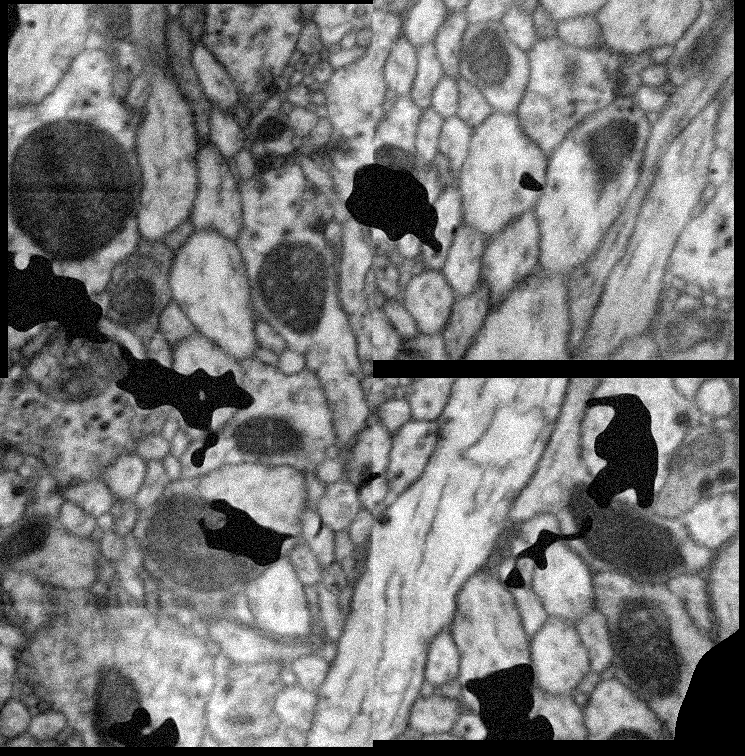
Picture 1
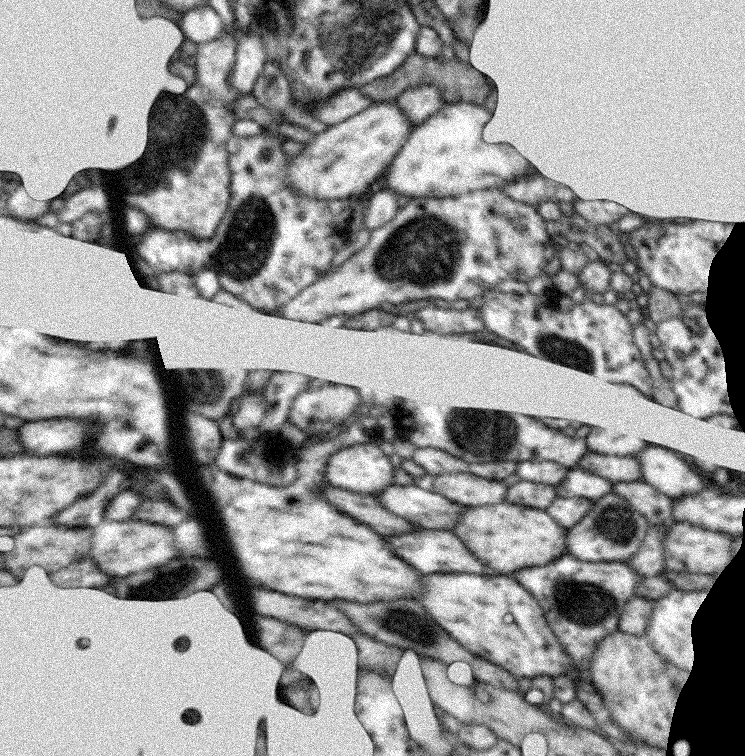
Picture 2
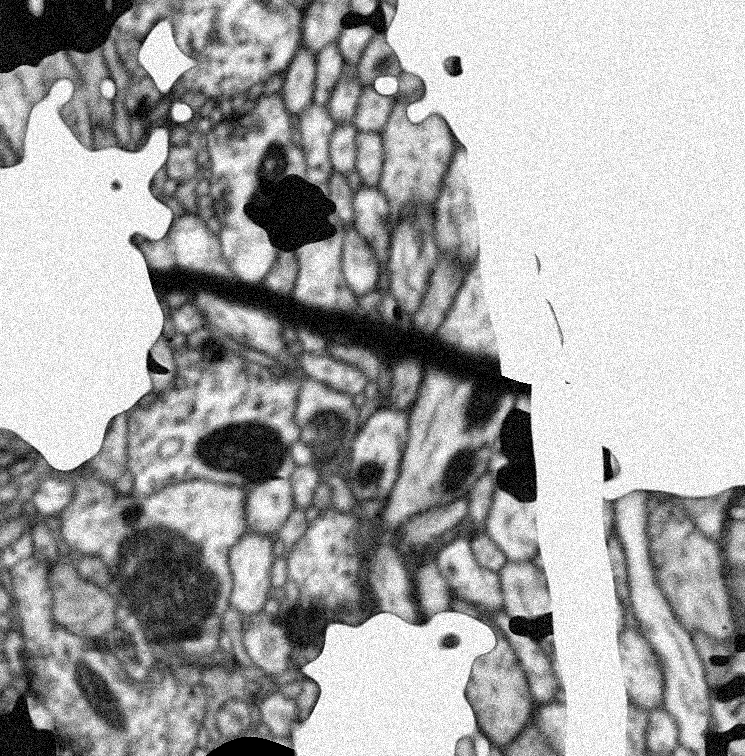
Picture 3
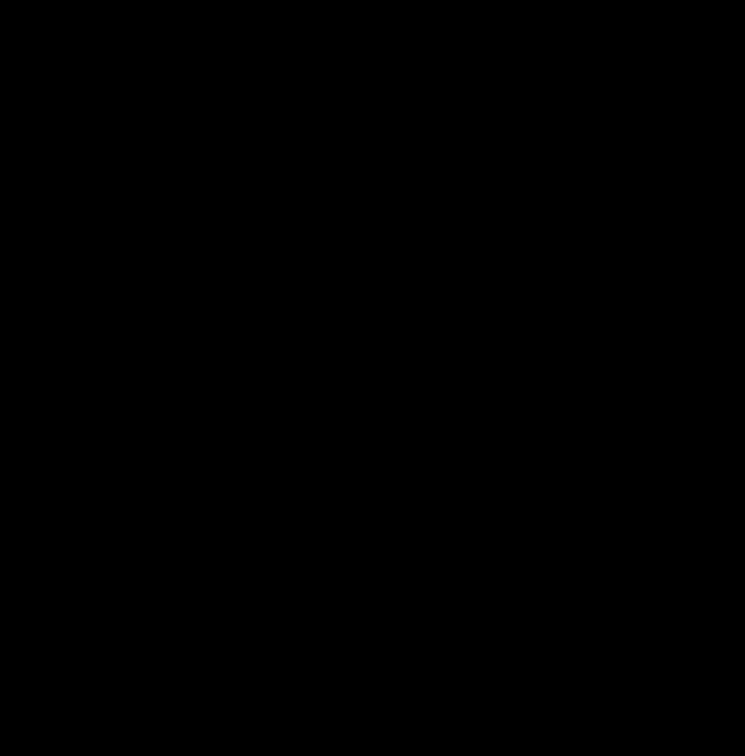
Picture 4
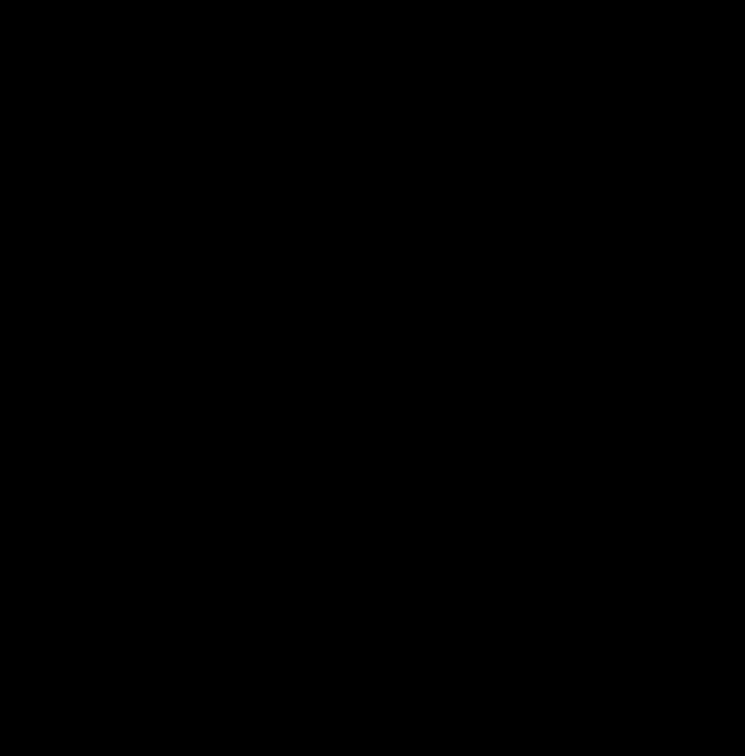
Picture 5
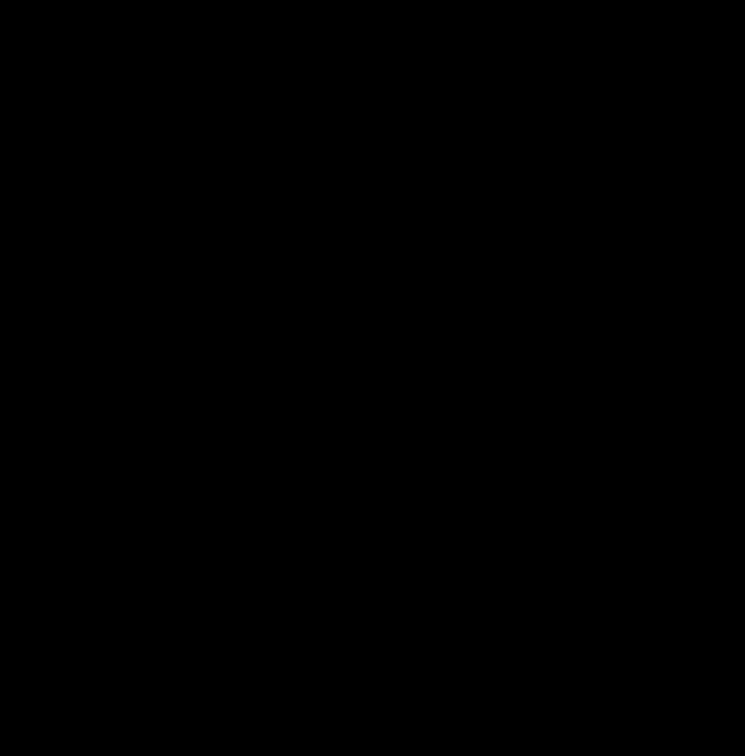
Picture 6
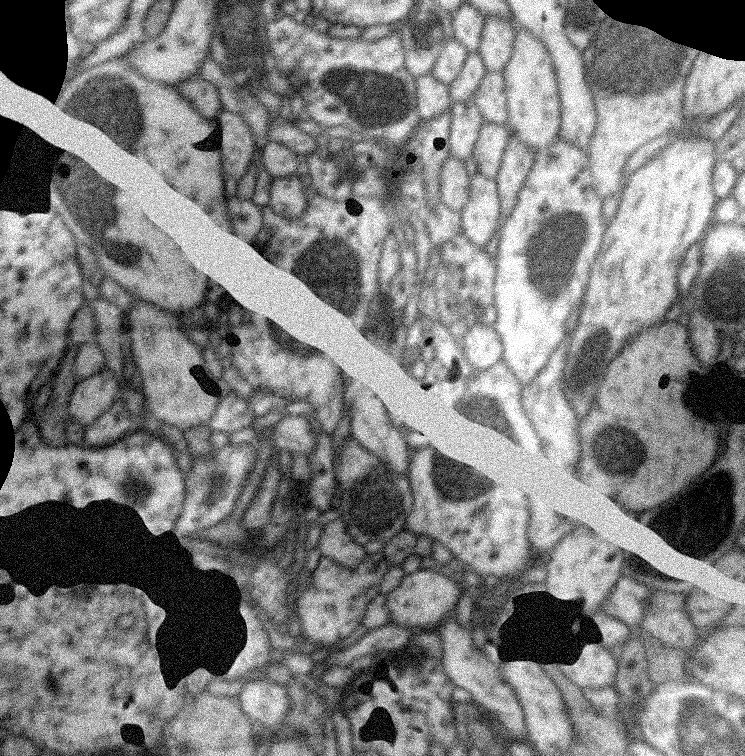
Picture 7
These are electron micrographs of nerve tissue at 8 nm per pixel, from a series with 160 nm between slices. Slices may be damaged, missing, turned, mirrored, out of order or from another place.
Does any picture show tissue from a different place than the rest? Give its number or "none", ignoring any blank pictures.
none

